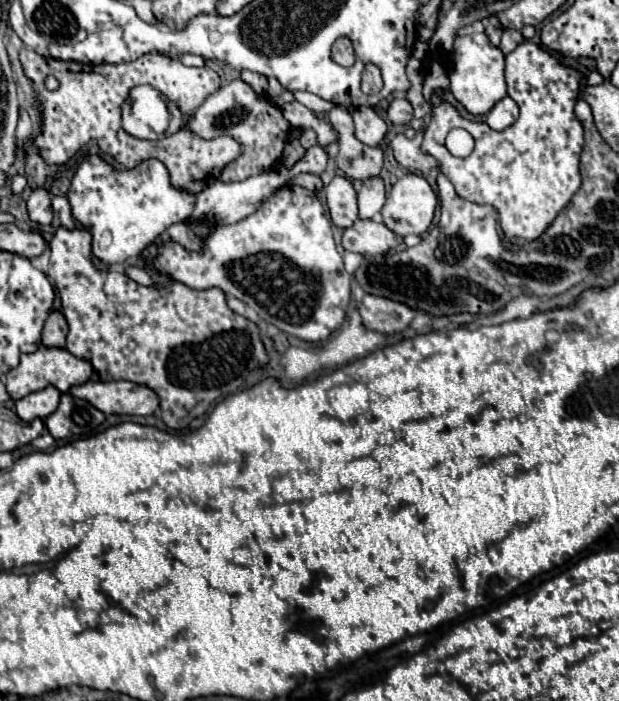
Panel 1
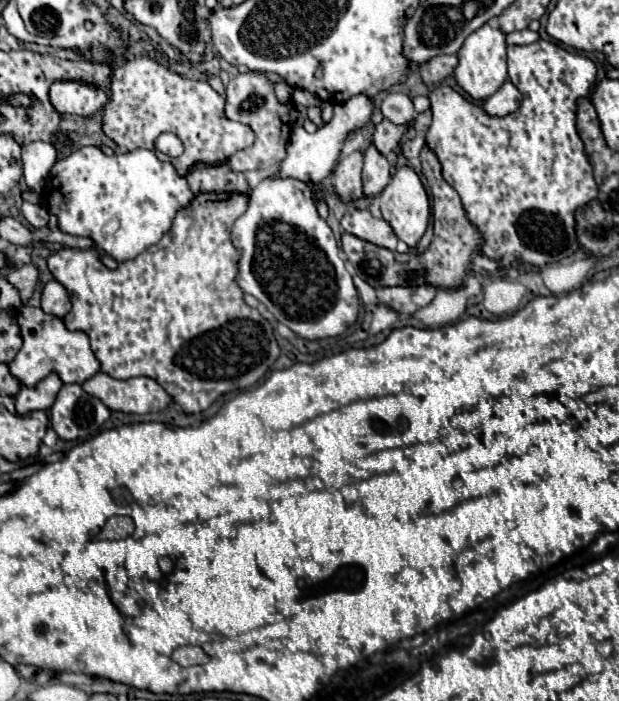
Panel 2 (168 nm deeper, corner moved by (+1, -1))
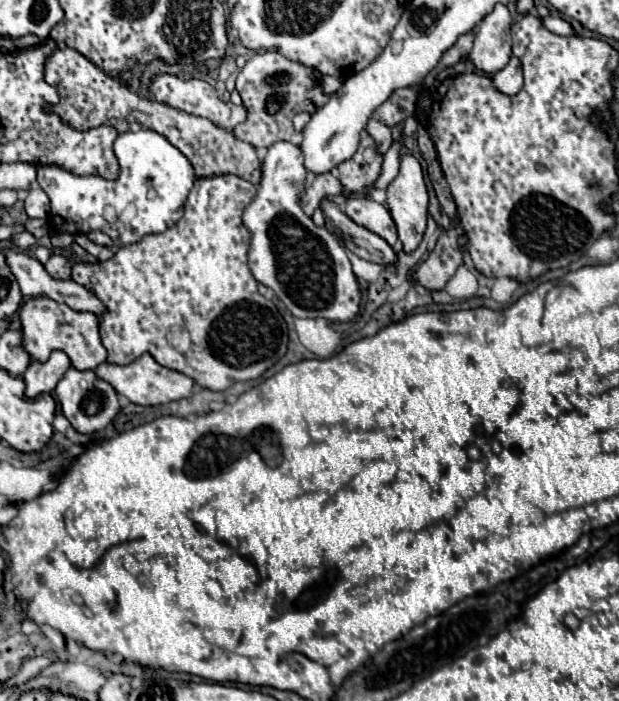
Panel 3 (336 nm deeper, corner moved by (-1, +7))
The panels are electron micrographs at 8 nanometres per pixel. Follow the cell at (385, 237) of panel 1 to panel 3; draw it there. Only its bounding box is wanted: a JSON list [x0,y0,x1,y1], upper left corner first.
[344,197,398,245]

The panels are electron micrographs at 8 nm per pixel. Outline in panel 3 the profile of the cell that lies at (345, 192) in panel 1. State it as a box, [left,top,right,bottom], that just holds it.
[338,131,382,195]

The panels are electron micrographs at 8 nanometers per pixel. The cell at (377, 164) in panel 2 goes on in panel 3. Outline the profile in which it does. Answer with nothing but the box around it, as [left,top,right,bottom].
[366,119,392,153]

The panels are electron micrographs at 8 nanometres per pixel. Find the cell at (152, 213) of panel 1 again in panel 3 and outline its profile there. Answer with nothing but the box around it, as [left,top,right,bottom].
[38,129,194,247]

